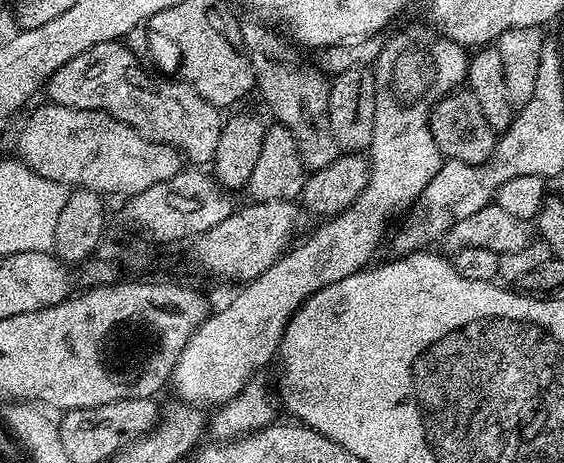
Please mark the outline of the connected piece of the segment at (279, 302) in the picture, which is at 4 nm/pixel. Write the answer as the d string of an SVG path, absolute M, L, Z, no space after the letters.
M429 27L406 28L395 34L382 49L382 55L373 61L374 85L376 86L376 126L372 126L372 142L368 149L370 180L364 186L360 198L345 212L331 216L303 244L295 243L264 274L243 283L242 288L219 312L211 311L205 322L188 338L184 350L174 366L172 388L179 401L195 406L221 406L228 403L240 390L255 379L254 376L266 363L275 359L282 332L294 316L294 311L316 290L346 278L367 267L375 259L374 251L386 232L386 223L393 212L415 203L424 186L436 178L444 163L442 151L436 146L430 130L431 106L455 91L466 79L468 52L463 45L435 34Z

